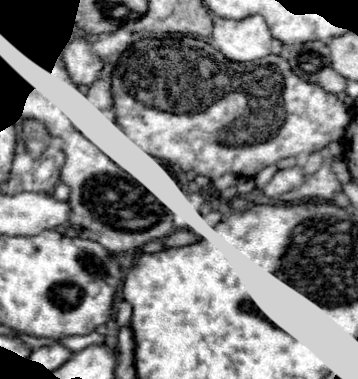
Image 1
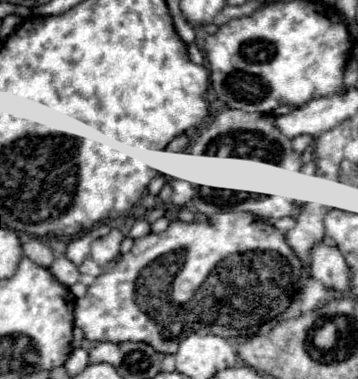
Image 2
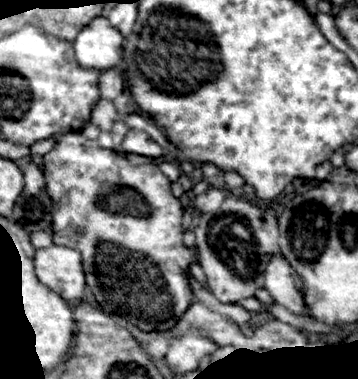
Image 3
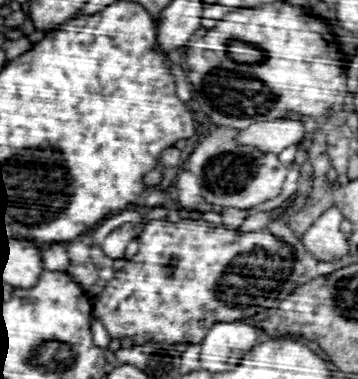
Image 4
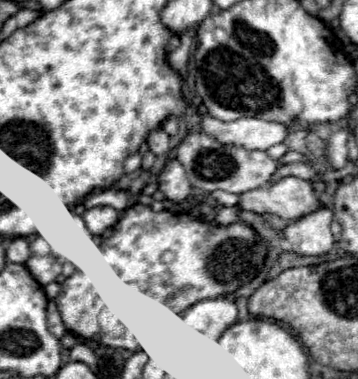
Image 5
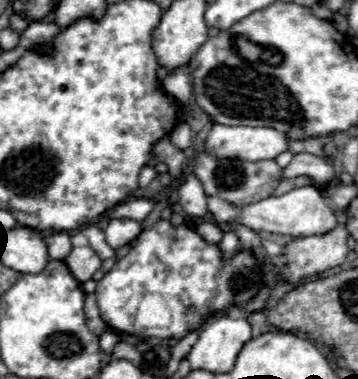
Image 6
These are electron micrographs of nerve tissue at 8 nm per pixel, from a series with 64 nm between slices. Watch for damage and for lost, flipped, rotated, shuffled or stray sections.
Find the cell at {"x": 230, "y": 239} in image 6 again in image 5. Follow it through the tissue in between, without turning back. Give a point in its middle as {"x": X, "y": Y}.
{"x": 228, "y": 216}

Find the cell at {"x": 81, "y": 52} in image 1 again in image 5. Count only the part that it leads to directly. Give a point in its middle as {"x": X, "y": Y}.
{"x": 311, "y": 235}

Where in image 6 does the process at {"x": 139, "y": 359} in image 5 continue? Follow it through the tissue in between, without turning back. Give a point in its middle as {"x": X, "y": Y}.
{"x": 183, "y": 349}

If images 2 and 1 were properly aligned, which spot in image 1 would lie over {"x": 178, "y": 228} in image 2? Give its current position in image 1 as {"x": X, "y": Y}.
{"x": 214, "y": 166}

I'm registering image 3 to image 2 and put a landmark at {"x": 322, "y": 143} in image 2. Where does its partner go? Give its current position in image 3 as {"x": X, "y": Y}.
{"x": 275, "y": 322}

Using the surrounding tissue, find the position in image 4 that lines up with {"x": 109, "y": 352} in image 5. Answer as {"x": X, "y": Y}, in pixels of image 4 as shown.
{"x": 159, "y": 350}

